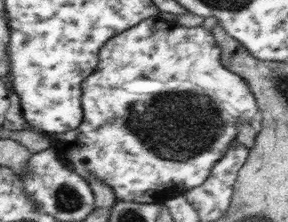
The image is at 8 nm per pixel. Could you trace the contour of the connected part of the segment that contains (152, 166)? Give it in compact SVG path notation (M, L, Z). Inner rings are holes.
M157 17L147 18L107 40L107 43L101 47L99 52L96 69L88 78L85 78L81 89L81 107L83 107L81 125L76 131L49 136L49 138L53 142L55 152L61 155L63 160L71 163L72 170L83 177L89 175L99 177L115 192L116 199L121 199L121 201L147 204L163 203L167 199L183 195L193 188L201 187L201 184L204 184L205 180L210 178L211 168L225 156L227 148L239 135L238 123L243 123L243 126L252 123L258 125L260 119L260 113L256 106L257 101L250 87L239 75L225 69L221 61L221 49L216 44L212 32L206 30L203 26L187 28L183 25L177 25L175 21L166 21Z

